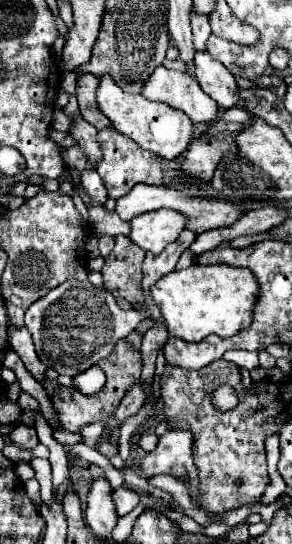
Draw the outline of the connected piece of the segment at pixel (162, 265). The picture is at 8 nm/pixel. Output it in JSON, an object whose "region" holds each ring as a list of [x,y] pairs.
{"region":[[[185,229],[181,233],[179,241],[167,245],[167,249],[163,253],[159,253],[159,255],[147,253],[145,255],[145,261],[143,261],[143,289],[145,291],[149,291],[151,285],[155,285],[163,275],[167,275],[175,269],[181,253],[195,241],[195,237],[197,235],[193,231]]]}

